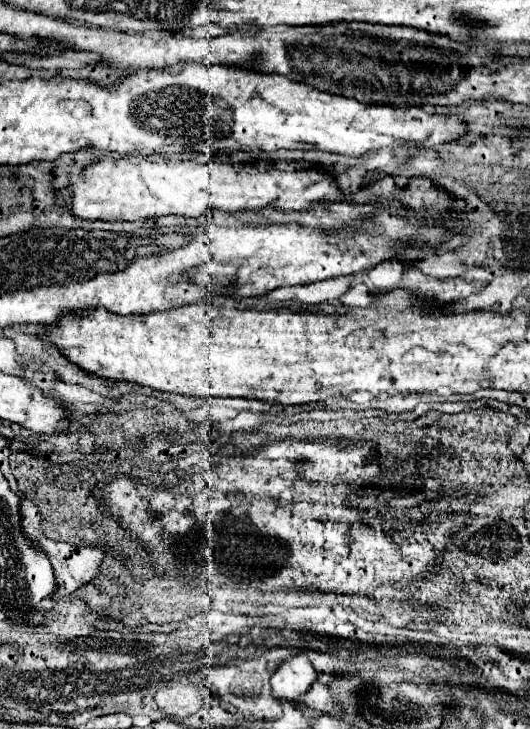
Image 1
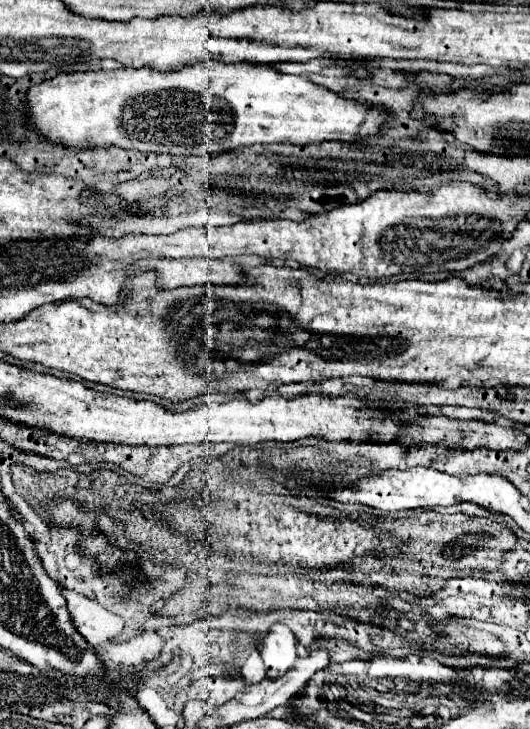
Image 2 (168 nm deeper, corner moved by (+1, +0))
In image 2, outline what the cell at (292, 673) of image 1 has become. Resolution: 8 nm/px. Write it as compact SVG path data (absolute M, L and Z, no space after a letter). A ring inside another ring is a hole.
M275 625L267 633L267 637L263 639L259 653L263 657L267 677L277 679L285 673L283 669L291 669L291 665L295 665L295 661L297 661L297 639L291 633L291 629L287 629L285 625Z

